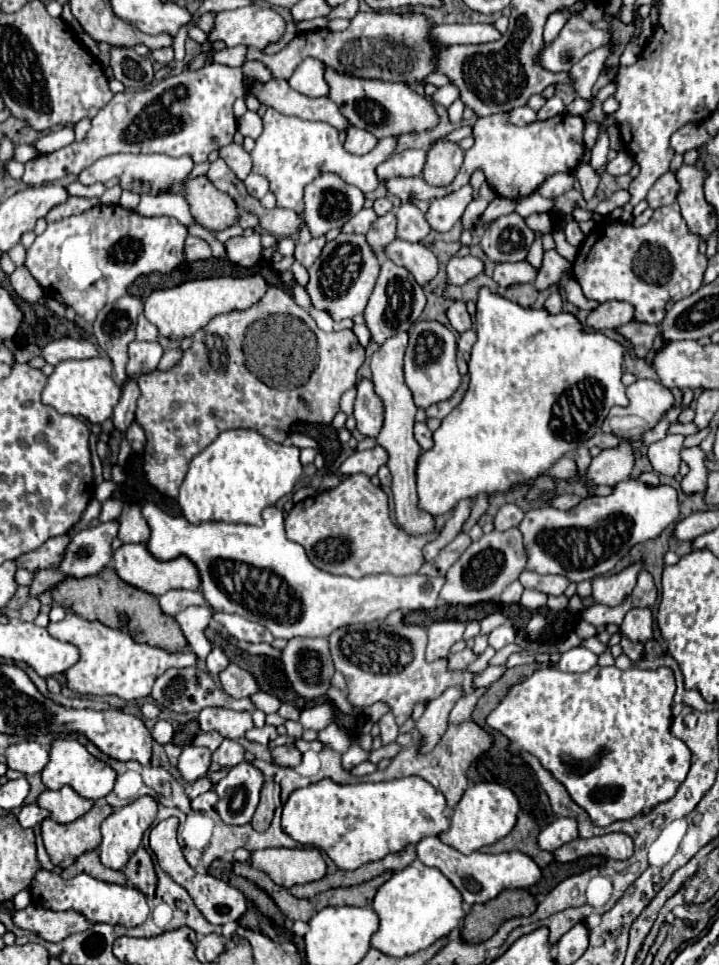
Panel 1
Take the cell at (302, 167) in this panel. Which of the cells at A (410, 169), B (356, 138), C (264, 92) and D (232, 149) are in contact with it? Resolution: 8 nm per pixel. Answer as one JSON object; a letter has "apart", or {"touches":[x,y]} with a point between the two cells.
{"A":{"touches":[380,164]},"B":{"touches":[358,154]},"C":{"touches":[303,118]},"D":{"touches":[251,161]}}

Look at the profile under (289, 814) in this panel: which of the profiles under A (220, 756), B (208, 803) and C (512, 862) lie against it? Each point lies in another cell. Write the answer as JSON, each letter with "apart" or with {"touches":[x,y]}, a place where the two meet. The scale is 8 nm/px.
{"A":"apart","B":"apart","C":{"touches":[426,836]}}

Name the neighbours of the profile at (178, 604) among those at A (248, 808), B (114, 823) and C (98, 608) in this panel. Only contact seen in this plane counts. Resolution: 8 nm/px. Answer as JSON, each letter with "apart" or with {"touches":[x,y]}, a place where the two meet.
{"A":"apart","B":"apart","C":{"touches":[162,610]}}

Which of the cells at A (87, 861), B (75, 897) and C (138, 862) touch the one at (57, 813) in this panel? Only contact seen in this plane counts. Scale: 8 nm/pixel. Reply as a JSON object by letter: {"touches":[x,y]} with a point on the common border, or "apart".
{"A":"apart","B":"apart","C":"apart"}

